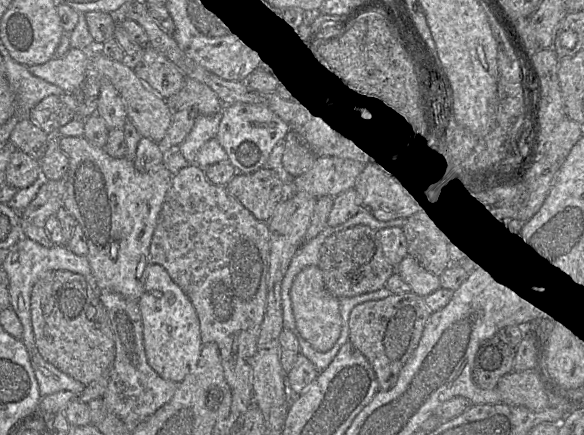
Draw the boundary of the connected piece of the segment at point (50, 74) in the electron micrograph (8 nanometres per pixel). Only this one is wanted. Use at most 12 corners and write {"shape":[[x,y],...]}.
{"shape":[[65,32],[56,55],[28,70],[73,94],[90,68],[90,50],[71,48]]}

